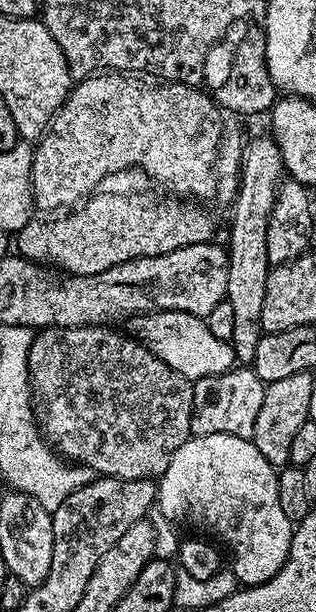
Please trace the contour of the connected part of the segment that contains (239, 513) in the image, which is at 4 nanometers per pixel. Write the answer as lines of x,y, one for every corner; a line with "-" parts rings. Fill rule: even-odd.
226,434
190,436
179,450
171,456
171,462
167,464
164,474
159,478
156,505
159,507
159,510
161,506
161,514
169,522
186,522
189,526
202,526
205,530
214,530
229,545
229,550
233,553
231,569
233,575
237,577
238,583
245,588
258,586
264,582
270,582
285,567
285,562
289,559
289,549
291,548
291,540
293,539
295,529
294,522
287,520
287,515
283,513
283,507
279,504
279,484
277,483
277,476
278,471
267,460
267,456
263,456
263,452
259,452
256,444
248,438
227,436

